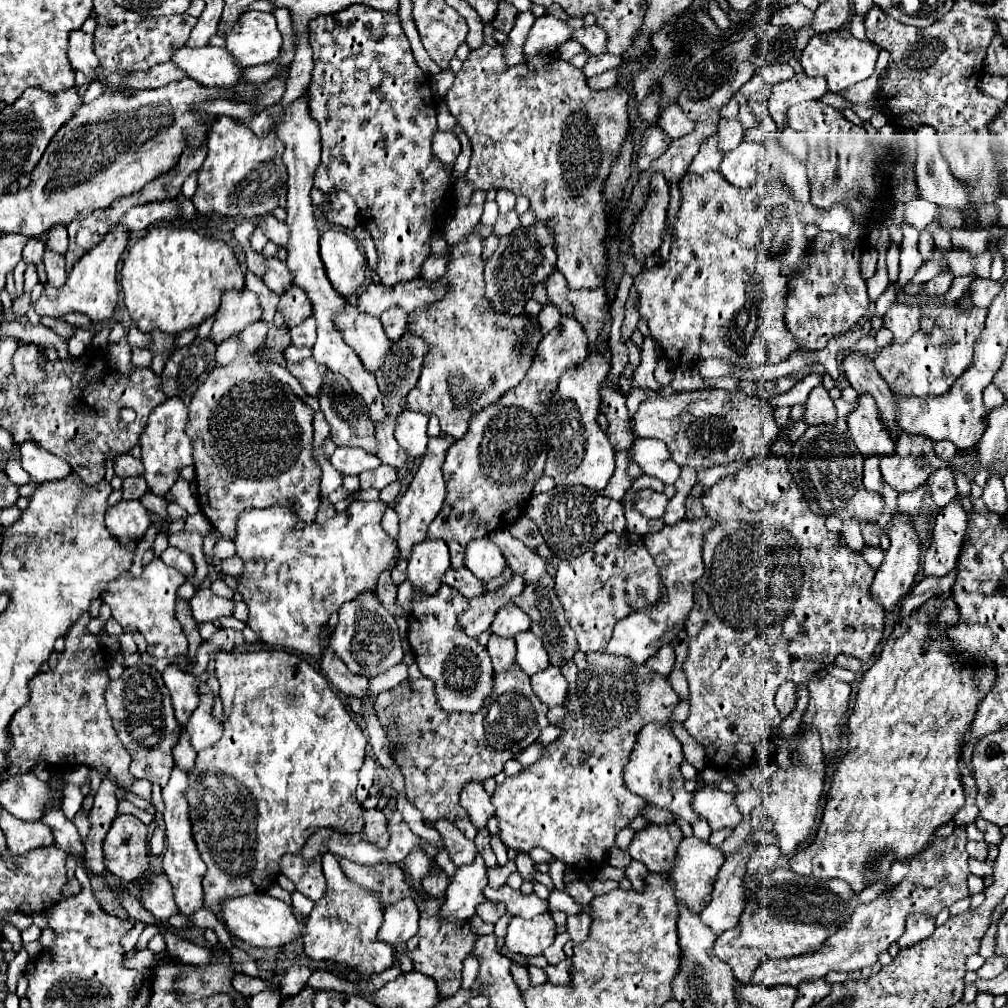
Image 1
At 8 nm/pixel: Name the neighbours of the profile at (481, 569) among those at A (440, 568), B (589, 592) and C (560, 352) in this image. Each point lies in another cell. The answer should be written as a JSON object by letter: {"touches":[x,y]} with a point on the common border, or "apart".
{"A":"apart","B":"apart","C":{"touches":[468,544]}}

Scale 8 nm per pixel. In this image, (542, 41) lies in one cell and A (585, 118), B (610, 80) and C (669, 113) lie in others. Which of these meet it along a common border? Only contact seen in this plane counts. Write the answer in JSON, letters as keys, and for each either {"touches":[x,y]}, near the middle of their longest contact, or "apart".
{"A":{"touches":[539,53]},"B":"apart","C":"apart"}

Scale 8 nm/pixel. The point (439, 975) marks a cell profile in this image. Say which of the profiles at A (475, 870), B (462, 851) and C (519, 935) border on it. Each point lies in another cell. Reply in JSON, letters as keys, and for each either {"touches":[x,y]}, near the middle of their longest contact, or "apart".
{"A":{"touches":[447,920]},"B":"apart","C":"apart"}

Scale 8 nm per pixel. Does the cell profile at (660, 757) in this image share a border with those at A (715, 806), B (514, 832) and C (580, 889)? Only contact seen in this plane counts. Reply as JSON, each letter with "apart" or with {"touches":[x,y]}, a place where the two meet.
{"A":{"touches":[692,806]},"B":{"touches":[629,757]},"C":"apart"}

